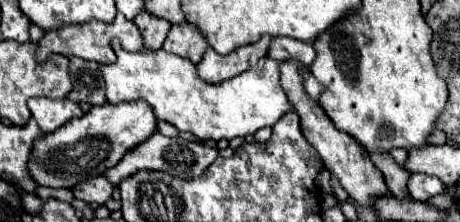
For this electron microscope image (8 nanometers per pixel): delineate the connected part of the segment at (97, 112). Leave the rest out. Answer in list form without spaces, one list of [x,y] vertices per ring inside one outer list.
[[[123,102],[123,104],[103,104],[103,106],[93,106],[87,114],[81,118],[71,118],[71,122],[63,124],[59,130],[41,136],[33,142],[31,148],[31,158],[29,158],[29,174],[39,186],[49,186],[49,188],[73,188],[81,180],[95,178],[103,174],[103,170],[113,168],[127,150],[135,148],[137,144],[145,142],[151,134],[157,130],[157,118],[153,116],[153,110],[147,102]]]

